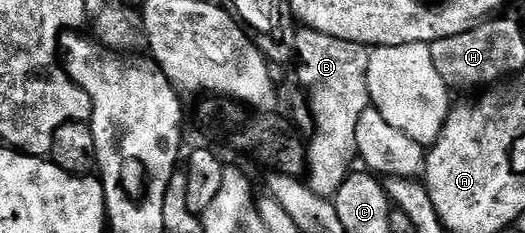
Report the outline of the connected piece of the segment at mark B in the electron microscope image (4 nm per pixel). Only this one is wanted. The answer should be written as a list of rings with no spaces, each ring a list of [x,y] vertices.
[[[300,28],[295,35],[295,55],[299,65],[299,81],[302,92],[311,109],[311,124],[315,138],[307,145],[307,175],[305,183],[318,197],[334,198],[335,192],[345,183],[345,179],[353,172],[354,161],[357,161],[357,123],[359,117],[371,105],[369,95],[369,55],[371,49],[361,43],[349,43],[345,39],[333,39],[333,35],[325,35],[316,29]]]

